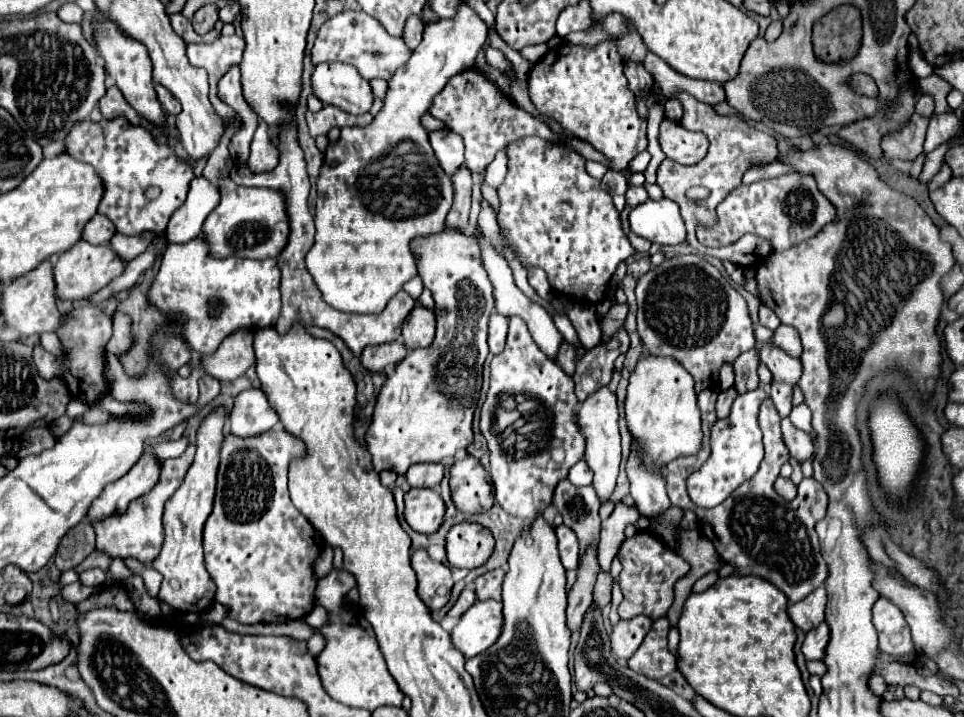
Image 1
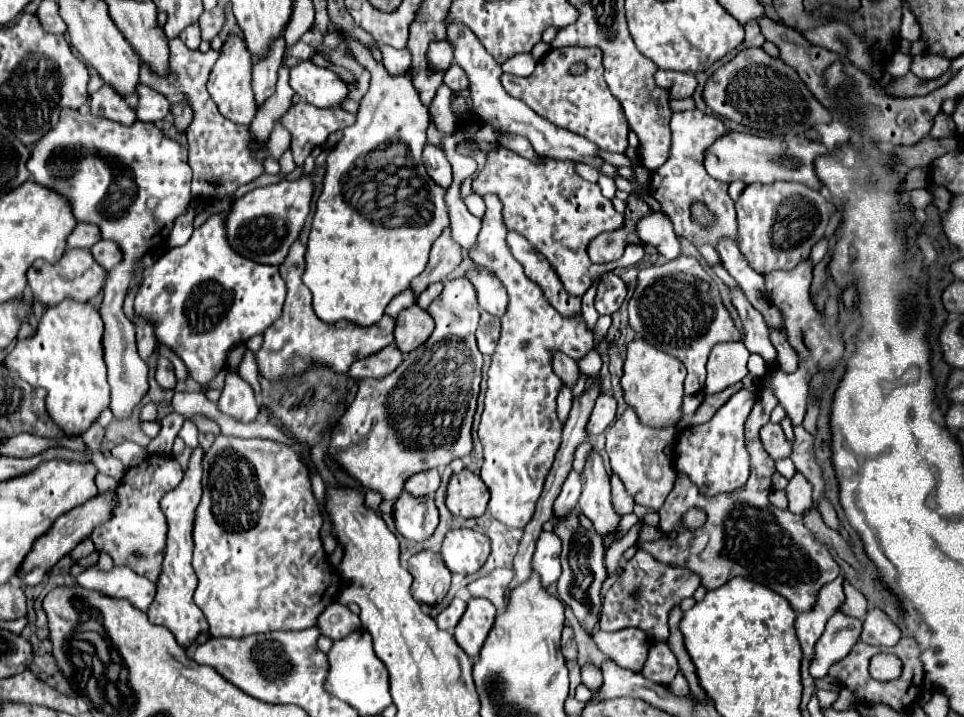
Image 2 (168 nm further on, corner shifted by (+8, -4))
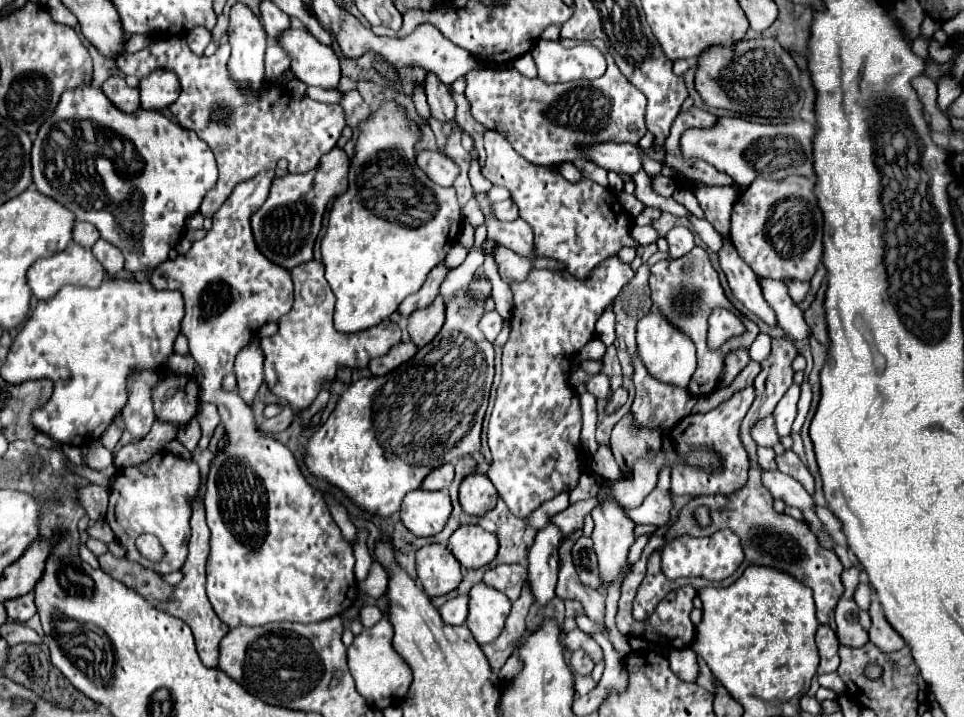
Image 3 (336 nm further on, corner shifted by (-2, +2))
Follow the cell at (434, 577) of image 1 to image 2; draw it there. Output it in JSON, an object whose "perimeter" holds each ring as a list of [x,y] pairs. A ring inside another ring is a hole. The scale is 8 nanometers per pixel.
{"perimeter":[[[427,549],[415,553],[409,559],[409,573],[413,575],[411,593],[419,603],[437,605],[445,599],[453,573],[447,569],[439,555]]]}

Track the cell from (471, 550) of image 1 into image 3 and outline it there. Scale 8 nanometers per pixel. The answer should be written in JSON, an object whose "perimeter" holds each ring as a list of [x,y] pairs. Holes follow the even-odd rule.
{"perimeter":[[[461,525],[451,535],[449,545],[463,567],[477,569],[489,565],[497,557],[499,539],[495,533],[485,531],[481,525]]]}

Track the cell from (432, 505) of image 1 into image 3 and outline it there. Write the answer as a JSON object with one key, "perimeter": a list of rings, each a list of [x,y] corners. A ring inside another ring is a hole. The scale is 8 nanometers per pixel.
{"perimeter":[[[415,489],[405,495],[401,505],[403,525],[417,537],[431,537],[443,531],[451,515],[451,497],[447,489]]]}

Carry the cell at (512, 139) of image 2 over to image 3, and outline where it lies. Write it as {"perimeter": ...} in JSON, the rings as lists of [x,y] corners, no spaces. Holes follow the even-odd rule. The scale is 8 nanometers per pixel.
{"perimeter":[[[571,162],[561,163],[559,165],[559,170],[561,175],[572,183],[576,183],[582,177],[581,172]]]}

